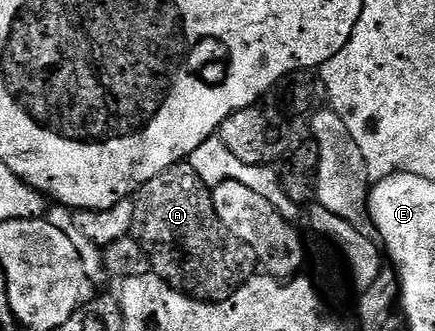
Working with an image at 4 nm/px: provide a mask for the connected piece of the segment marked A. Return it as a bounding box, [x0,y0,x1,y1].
[132,163,255,301]

